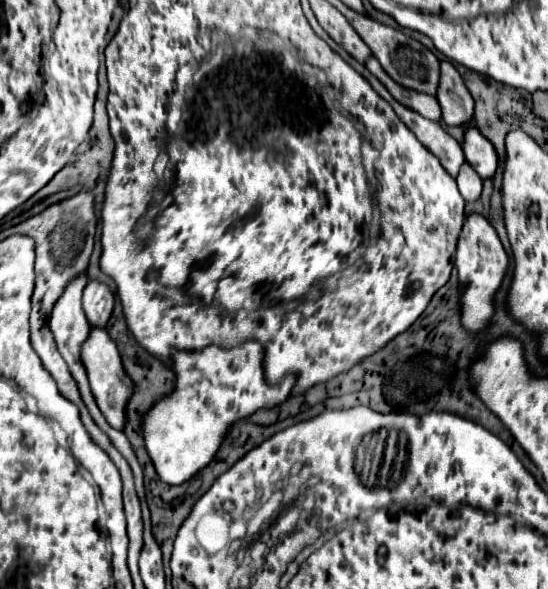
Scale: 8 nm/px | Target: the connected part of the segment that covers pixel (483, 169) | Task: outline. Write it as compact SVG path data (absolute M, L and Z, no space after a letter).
M470 127L464 133L462 151L464 151L466 161L476 169L476 173L482 179L490 179L494 175L496 165L498 165L496 151L492 149L492 143L484 135L480 135L480 131L476 127Z

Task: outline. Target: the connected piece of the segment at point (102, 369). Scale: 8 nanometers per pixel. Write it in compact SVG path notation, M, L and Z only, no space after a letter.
M92 327L90 329L88 339L82 343L80 357L82 357L82 363L84 363L88 379L90 379L92 395L94 395L96 405L100 407L104 419L114 429L122 429L124 427L124 405L128 403L128 393L134 391L134 385L132 385L130 377L124 377L124 367L120 361L118 347L116 347L114 339L110 337L110 333L106 331L106 327Z

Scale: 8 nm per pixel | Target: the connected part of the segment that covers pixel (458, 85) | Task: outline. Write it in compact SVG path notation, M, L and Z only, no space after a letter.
M450 61L440 63L440 83L436 93L446 125L464 125L472 119L472 97Z

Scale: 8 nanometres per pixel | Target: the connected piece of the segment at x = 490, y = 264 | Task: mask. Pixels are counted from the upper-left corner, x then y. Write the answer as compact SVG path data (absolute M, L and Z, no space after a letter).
M470 213L464 219L464 227L458 239L458 251L456 251L456 269L460 275L460 297L462 297L462 325L468 333L476 335L484 331L492 319L494 305L492 297L500 287L500 281L506 275L508 269L508 255L498 241L498 235L494 227L486 221L486 217L478 213Z

